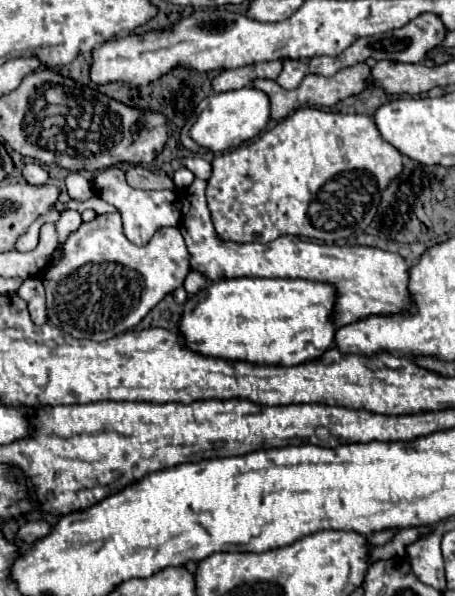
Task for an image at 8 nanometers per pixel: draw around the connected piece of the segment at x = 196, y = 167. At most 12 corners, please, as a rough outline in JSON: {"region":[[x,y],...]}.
{"region":[[183,158],[197,178],[209,180],[211,162],[203,158]]}

